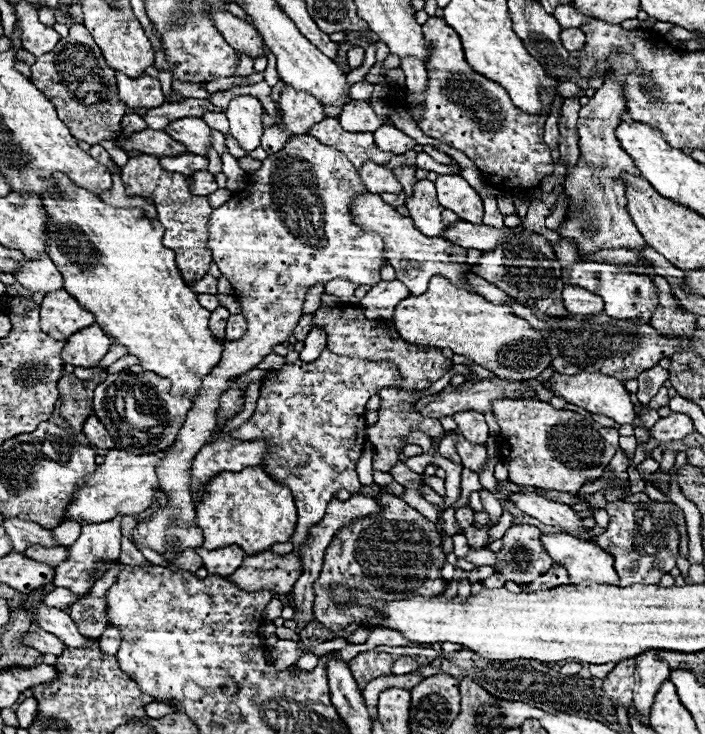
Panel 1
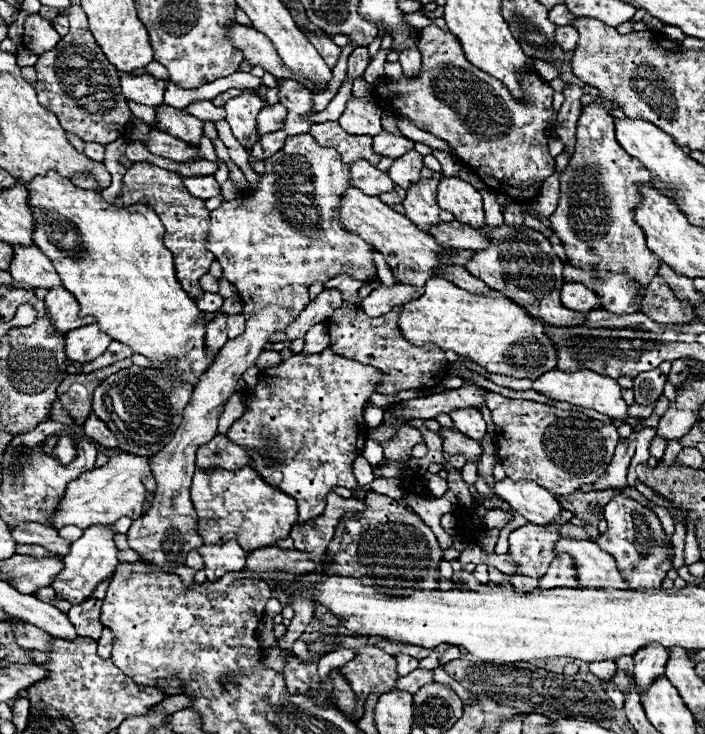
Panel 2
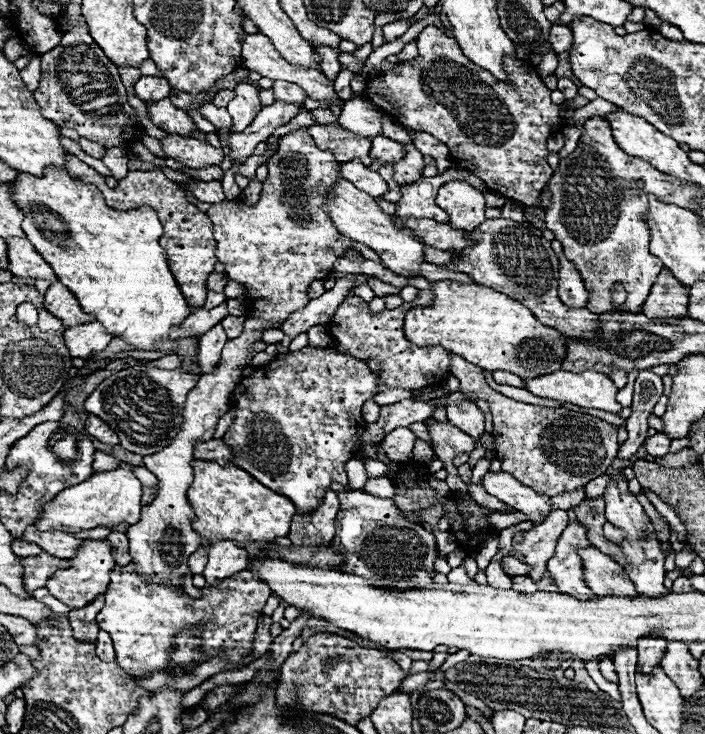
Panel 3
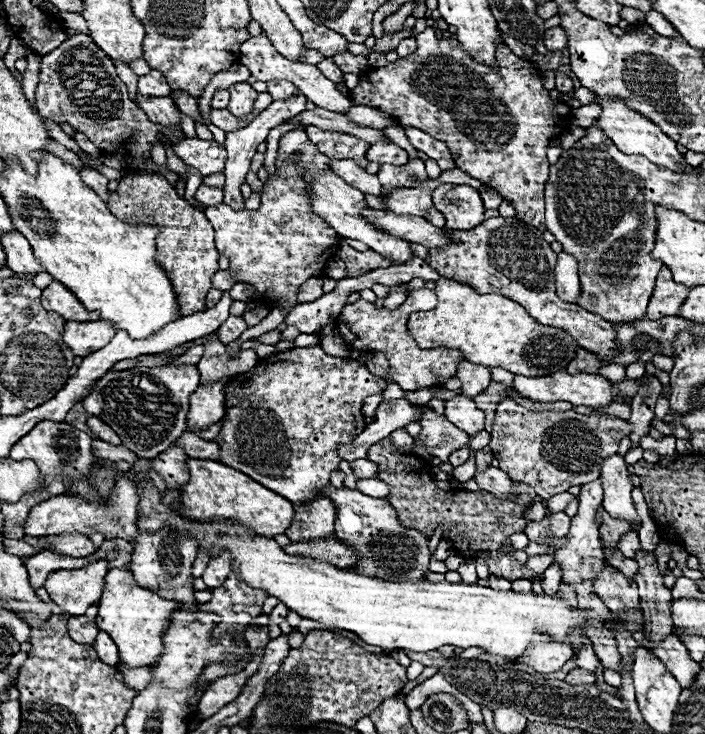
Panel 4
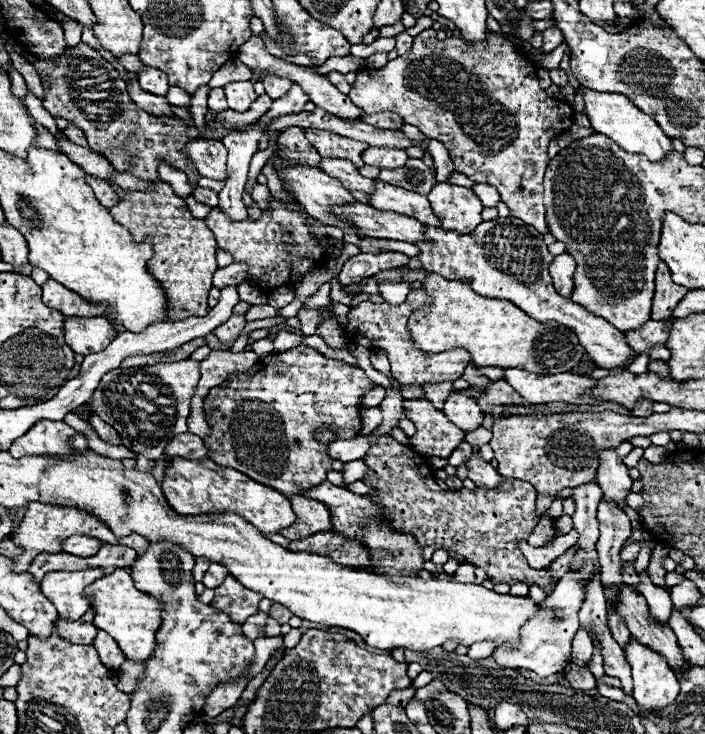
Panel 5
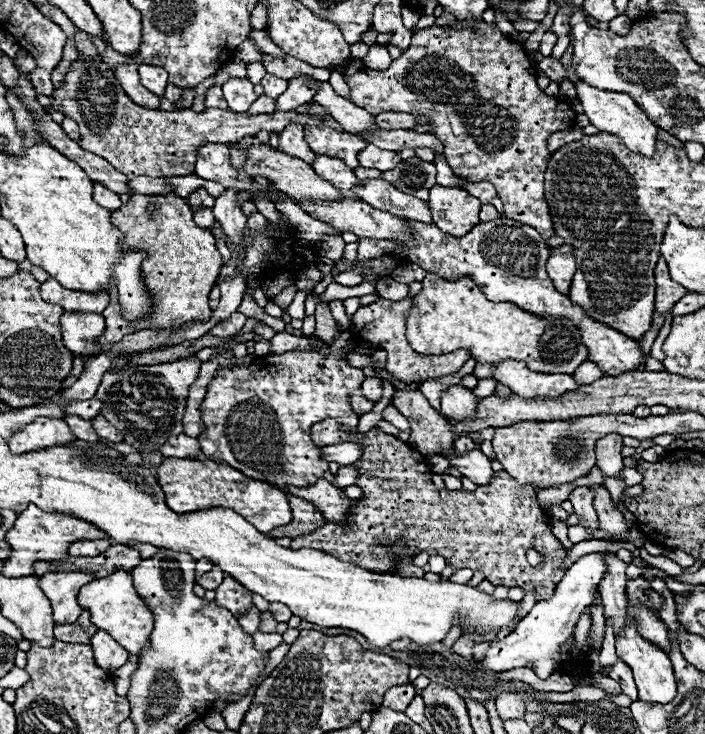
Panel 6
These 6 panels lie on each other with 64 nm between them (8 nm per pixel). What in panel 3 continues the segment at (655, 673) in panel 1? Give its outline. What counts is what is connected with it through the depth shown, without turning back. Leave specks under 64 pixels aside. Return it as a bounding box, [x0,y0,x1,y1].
[638,636,666,672]

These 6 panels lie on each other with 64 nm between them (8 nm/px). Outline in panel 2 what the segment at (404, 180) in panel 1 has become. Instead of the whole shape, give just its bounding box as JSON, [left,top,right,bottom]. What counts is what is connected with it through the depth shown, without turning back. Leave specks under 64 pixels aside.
[388,150,422,188]

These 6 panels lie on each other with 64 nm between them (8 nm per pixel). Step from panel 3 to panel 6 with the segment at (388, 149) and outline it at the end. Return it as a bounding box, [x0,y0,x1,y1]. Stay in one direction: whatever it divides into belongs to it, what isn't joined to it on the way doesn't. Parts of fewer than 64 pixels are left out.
[358,144,400,172]

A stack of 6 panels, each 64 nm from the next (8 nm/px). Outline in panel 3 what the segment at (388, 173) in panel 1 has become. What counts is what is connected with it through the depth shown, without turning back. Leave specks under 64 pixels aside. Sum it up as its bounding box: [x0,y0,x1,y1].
[340,162,388,196]

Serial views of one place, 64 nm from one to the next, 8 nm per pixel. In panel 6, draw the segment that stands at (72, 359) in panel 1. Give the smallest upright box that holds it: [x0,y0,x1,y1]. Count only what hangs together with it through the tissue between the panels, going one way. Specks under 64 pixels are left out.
[60,312,104,354]

